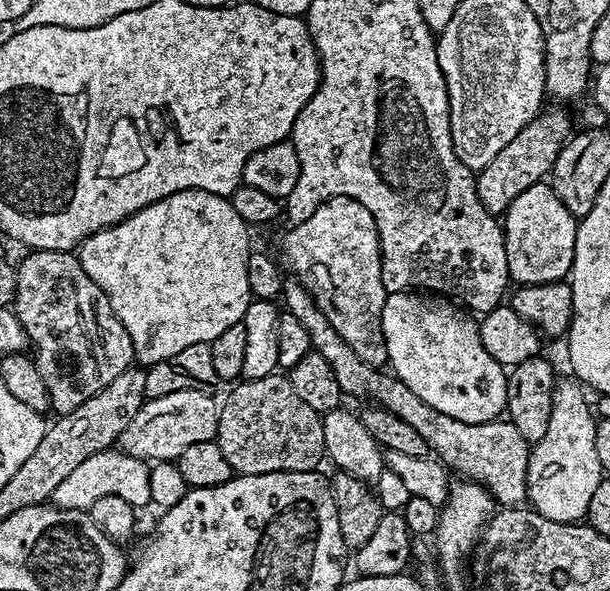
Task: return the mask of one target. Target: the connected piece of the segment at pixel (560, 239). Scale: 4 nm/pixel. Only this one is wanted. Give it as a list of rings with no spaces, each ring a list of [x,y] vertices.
[[[546,181],[525,188],[525,192],[521,192],[521,196],[517,196],[513,204],[509,204],[507,213],[502,215],[501,225],[509,264],[509,279],[512,283],[528,286],[562,282],[570,275],[577,240],[577,219],[571,215],[569,208],[565,208],[565,204],[561,204],[561,196],[557,196],[557,192]]]

